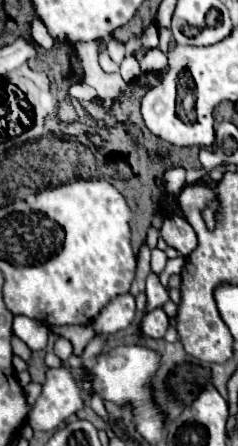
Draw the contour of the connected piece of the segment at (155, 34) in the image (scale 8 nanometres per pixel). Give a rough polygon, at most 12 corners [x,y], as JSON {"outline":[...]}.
{"outline":[[149,25],[140,37],[143,47],[158,47],[159,32]]}

